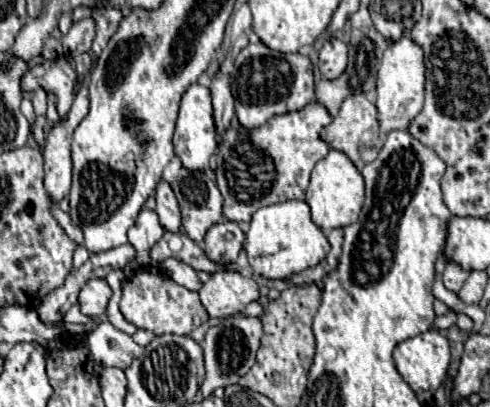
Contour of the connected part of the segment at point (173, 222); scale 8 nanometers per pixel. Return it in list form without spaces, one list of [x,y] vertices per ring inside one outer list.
[[[161,180],[155,188],[155,200],[157,200],[157,216],[159,216],[159,222],[165,230],[169,232],[177,232],[179,226],[181,226],[181,210],[179,210],[179,204],[177,204],[177,198],[169,186],[167,180]]]

